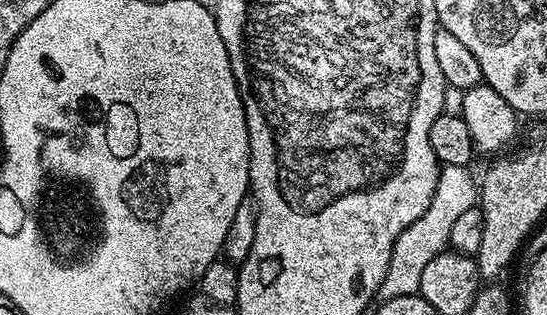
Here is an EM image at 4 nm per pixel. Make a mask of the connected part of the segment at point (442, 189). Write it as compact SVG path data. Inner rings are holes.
M441 166L438 184L434 188L434 198L430 200L430 208L426 208L426 212L422 212L422 216L418 216L418 220L414 220L414 224L410 224L410 228L406 228L406 232L402 232L398 240L394 240L394 252L390 252L390 266L386 268L386 276L380 285L379 297L381 299L420 293L422 271L426 268L426 264L430 264L434 256L443 254L449 249L450 228L454 228L454 220L458 220L466 211L477 205L478 182L475 177L472 179L472 172L466 166Z

